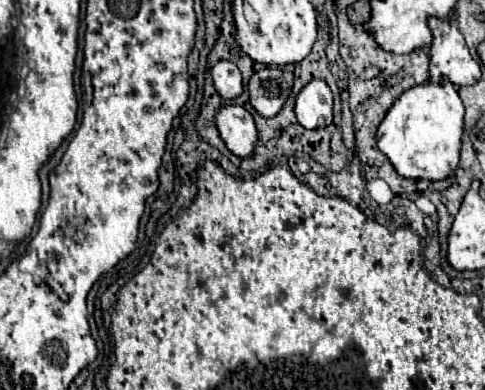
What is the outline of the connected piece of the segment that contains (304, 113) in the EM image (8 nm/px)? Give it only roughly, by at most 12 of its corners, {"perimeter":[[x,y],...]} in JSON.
{"perimeter":[[310,80],[296,96],[296,118],[304,128],[332,122],[332,92]]}

